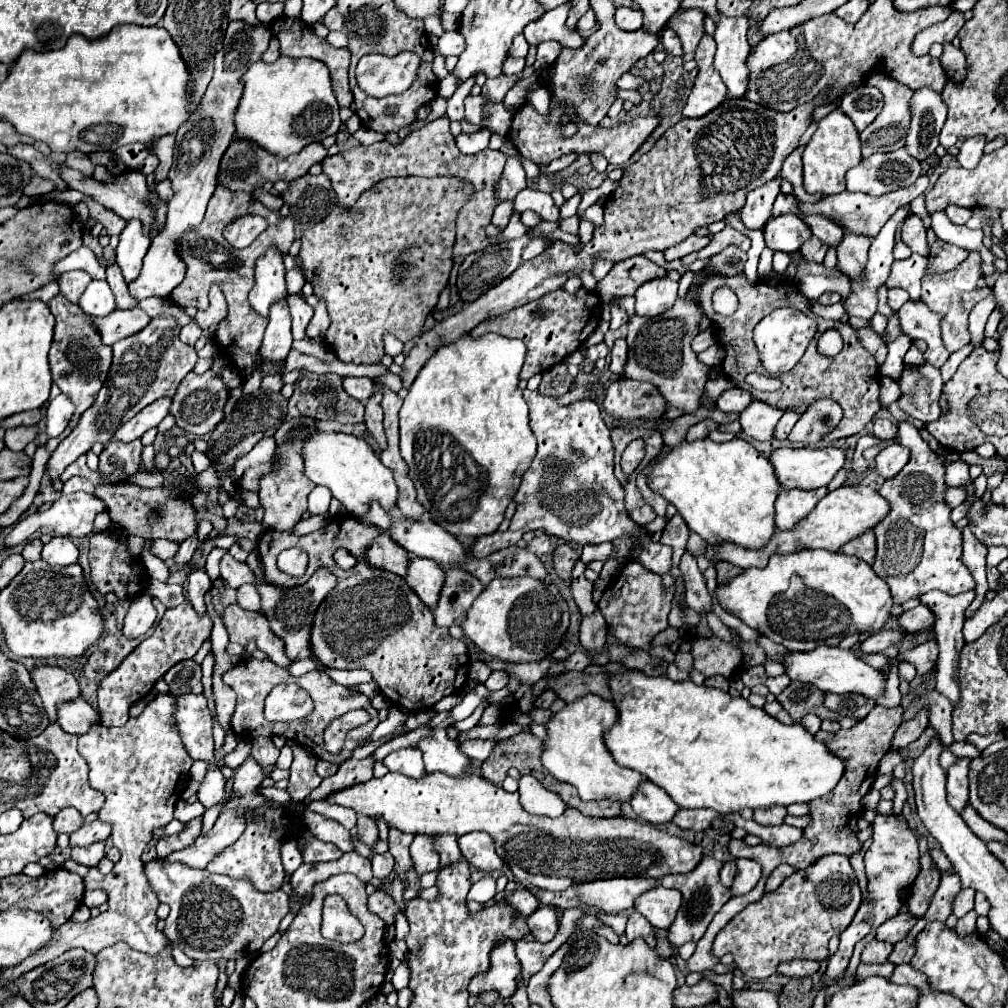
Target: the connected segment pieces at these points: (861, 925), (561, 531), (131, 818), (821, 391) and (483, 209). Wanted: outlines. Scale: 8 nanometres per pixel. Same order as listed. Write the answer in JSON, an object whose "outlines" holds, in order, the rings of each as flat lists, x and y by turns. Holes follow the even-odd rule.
{"outlines":[[[871,789,861,800,861,805,866,809,871,809,877,813,873,821,873,843,869,851,865,853,865,871,867,871,867,889,869,889,869,903,861,903,855,919,851,925,841,933,841,943,839,949,827,959,827,977,837,979,849,965,849,959,853,955,853,947,857,941,861,941,871,929,879,927,883,921,889,917,895,917,897,911,901,909,901,891,909,889,911,883,915,881,919,873,919,845,917,845,917,835,907,827,907,823,897,823,893,817,881,815,877,811,879,803,879,791]],[[529,389,523,391,523,397,529,405,529,427,537,437,537,455,535,455,531,467,523,473,523,481,517,489,517,495,515,495,517,511,511,519,511,527,505,533,491,533,489,537,481,537,471,547,475,551,475,557,487,557,493,551,515,545,523,537,523,533,533,531,533,529,545,529,549,535,555,535,567,543,579,543,579,545,615,541,617,537,629,533,637,543,631,551,631,559,639,561,649,571,653,571,661,577,671,575,673,549,663,543,655,543,651,533,647,529,639,527,635,521,631,521,631,517,625,509,625,499,623,499,625,491,613,475,613,445,611,445,611,437,609,437,609,427,605,425,597,403,593,399,583,399,583,401,575,401,571,405,559,405,555,397,547,397,547,395,541,395,539,391,529,391]],[[171,693,157,695,151,703,147,703,139,717,131,717,123,727,93,727,87,735,79,737,79,753,89,765,89,785,105,795,105,805,99,811,99,819,111,823,111,841,121,851,121,859,115,863,111,873,101,875,93,867,84,878,85,890,103,889,109,895,109,909,87,919,85,923,63,923,59,927,59,939,51,943,47,951,39,951,39,955,31,955,31,959,25,959,19,967,3,971,1,983,13,993,17,991,9,983,17,975,31,971,73,947,99,953,103,947,123,941,135,951,143,951,147,955,159,955,165,947,169,947,167,937,157,929,155,909,159,901,143,879,141,851,151,841,153,831,157,827,165,827,173,819,173,809,179,799,177,795,187,787,189,769,193,763,183,747,179,729,175,727,175,697]],[[811,315,811,317,814,317,818,324,817,332,809,343,807,351,805,351,805,357,801,357,801,361,789,371,789,379,781,379,783,385,775,393,759,393,753,389,751,395,755,399,761,399,763,403,775,407,775,409,795,411,799,415,803,415,807,411,807,407,817,399,837,401,843,409,843,419,835,431,823,435,823,441,831,443,831,441,837,441,841,437,849,437,849,435,863,431,865,425,881,409,881,405,879,405,879,367,877,367,875,359,871,357,871,353,859,345,855,329,849,323,827,321,827,319,815,315],[829,329,837,329,843,335,843,349,835,357,827,357,827,355,823,357,817,351,819,337]],[[439,117,431,123,425,123,421,129,407,135,407,139,399,145,391,145,389,141,379,141,375,145,359,145,349,151,331,155,323,161,323,173,331,179,331,185,337,193,337,203,343,207,353,207,359,195,385,177,399,177,399,175,417,175,417,177,435,177,435,175,455,175,467,179,475,187,475,199,467,205,467,209,457,219,457,241,453,247,453,261,459,257,467,257,479,249,487,247,487,233,485,227,491,223,495,201,495,185,501,179,505,165,505,155,501,151,483,149,475,155,465,155,457,149,453,135,449,131,449,119]]]}

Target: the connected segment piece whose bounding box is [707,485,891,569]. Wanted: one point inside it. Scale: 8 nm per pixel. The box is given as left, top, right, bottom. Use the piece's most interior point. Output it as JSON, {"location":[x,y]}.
{"location":[847,512]}

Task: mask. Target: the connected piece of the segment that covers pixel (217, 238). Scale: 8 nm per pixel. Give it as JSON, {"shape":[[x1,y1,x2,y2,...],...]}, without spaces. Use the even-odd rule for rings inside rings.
{"shape":[[217,187,209,205,207,205,207,213,203,223,199,223,199,227,191,229,181,243,181,259,187,265,187,275,183,279,183,283,173,289,171,299,175,303,179,303,182,307,191,307,195,305,199,311,207,309,207,289,211,285,219,285,225,301,227,301,227,317,219,324,215,333,214,341,219,345,221,350,226,350,231,345,231,353,225,355,235,355,235,347,239,351,243,351,245,355,249,355,251,365,245,369,237,369,239,375,243,379,247,379,255,369,255,355,261,347,261,339,267,327,267,319,263,319,261,315,255,315,253,307,247,303,247,293,251,291,253,283,255,283,255,261,271,247,277,247,281,253,289,253,291,243,295,241,293,235,293,219,279,219,279,215,275,211,269,211,263,203,255,201,251,203,251,195,231,195,231,191,223,191,223,187],[241,215,261,215,267,219,267,229,245,249,233,249,225,239,223,239,223,229,227,227,229,221,241,217]]}

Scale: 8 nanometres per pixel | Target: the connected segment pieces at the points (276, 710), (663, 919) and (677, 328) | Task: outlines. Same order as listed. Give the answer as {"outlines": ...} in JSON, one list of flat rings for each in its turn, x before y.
{"outlines":[[[296,684,275,686,265,701,269,721,297,721,311,715,313,709,313,699]],[[655,887,635,901,635,909,655,927,667,929,681,909,681,895,675,889]],[[687,293,687,297,679,297,671,309,655,319,633,315,629,319,629,357,625,363,625,377,651,381,659,387,669,405,681,409,683,413,695,413,699,409,699,397,703,395,703,387,707,381,709,367,697,359,691,349,691,341,697,335,697,325,701,317,701,309,695,303,695,297]]]}

